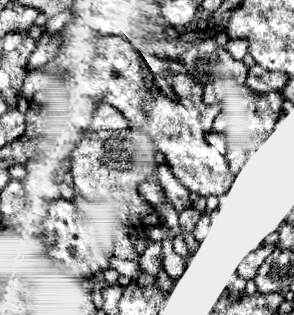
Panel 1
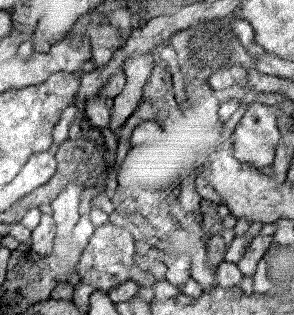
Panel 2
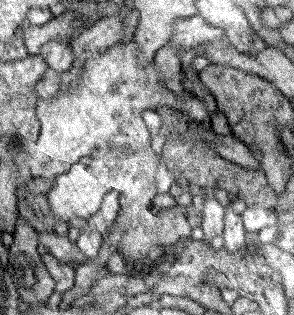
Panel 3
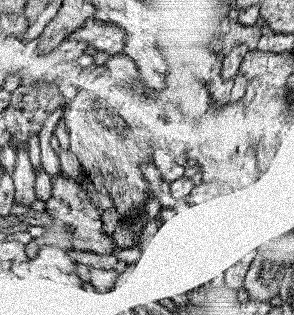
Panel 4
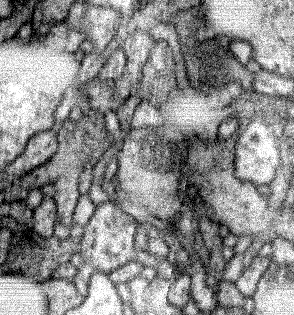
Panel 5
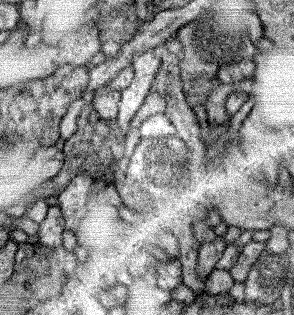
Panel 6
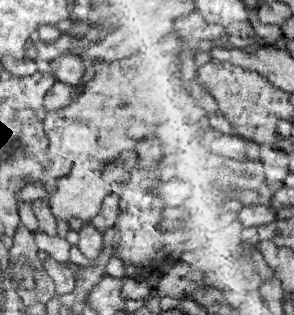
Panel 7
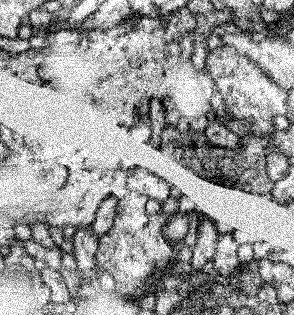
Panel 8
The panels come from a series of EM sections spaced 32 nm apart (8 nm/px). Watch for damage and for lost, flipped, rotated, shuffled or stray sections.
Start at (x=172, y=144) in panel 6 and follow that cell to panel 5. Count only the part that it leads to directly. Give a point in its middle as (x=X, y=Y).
(x=152, y=160)

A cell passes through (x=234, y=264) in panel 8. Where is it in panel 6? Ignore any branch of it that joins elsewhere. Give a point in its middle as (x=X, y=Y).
(x=50, y=230)

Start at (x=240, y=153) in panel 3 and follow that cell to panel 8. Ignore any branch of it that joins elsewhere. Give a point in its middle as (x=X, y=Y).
(x=218, y=134)

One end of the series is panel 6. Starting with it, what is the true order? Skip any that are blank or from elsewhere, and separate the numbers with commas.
6, 2, 5, 1, 4, 3, 7, 8

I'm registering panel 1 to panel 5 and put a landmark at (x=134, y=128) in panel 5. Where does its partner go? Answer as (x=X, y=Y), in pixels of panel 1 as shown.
(x=94, y=129)

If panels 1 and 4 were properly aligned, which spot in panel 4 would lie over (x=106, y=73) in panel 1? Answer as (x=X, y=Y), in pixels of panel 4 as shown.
(x=172, y=105)

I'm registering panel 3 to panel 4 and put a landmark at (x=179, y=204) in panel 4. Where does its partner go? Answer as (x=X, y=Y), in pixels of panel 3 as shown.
(x=89, y=265)

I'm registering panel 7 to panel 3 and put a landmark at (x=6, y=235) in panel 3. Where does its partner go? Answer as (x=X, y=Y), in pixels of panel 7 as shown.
(x=6, y=239)

